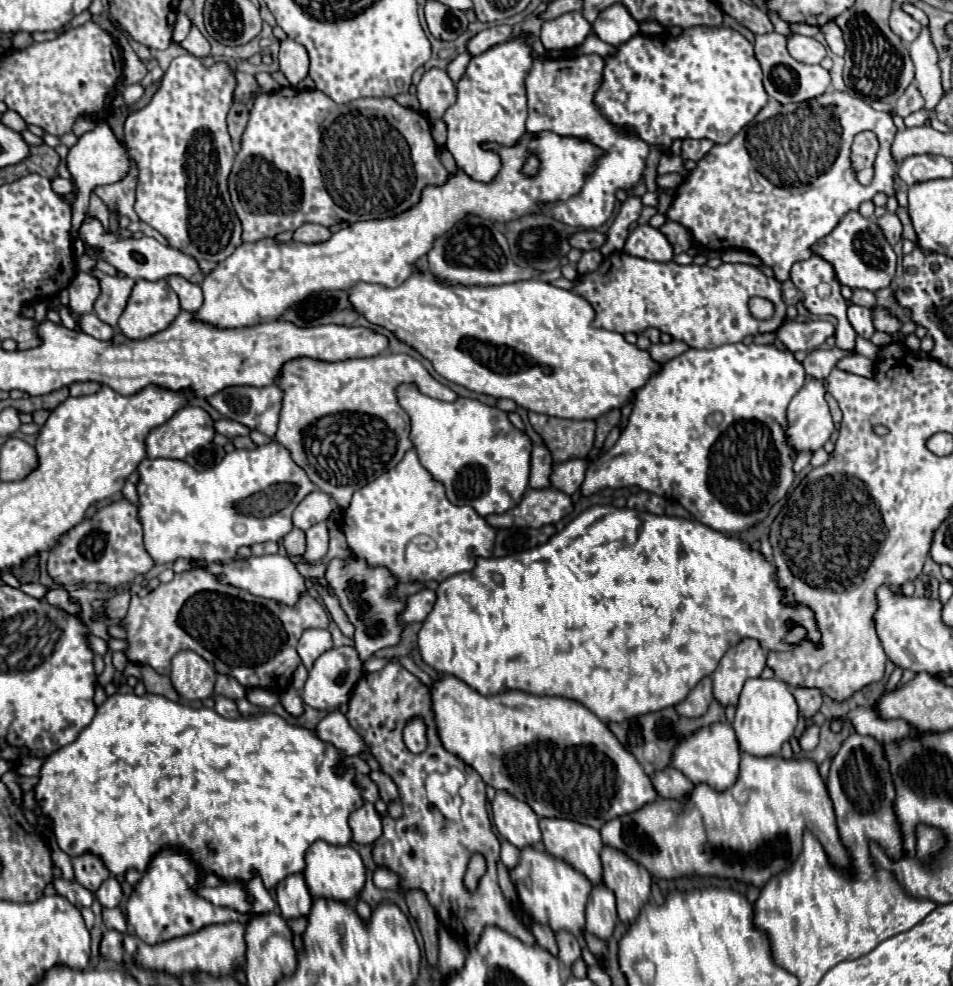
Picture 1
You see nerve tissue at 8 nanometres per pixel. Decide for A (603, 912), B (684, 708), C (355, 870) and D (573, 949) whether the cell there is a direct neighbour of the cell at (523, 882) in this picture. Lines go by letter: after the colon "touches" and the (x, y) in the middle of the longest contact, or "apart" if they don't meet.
A: touches (585, 907)
B: apart
C: apart
D: touches (567, 930)

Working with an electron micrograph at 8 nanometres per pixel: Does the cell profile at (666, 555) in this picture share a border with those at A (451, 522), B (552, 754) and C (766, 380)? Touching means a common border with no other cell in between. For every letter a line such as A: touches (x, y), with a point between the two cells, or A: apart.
A: touches (469, 570)
B: touches (527, 692)
C: touches (711, 528)

